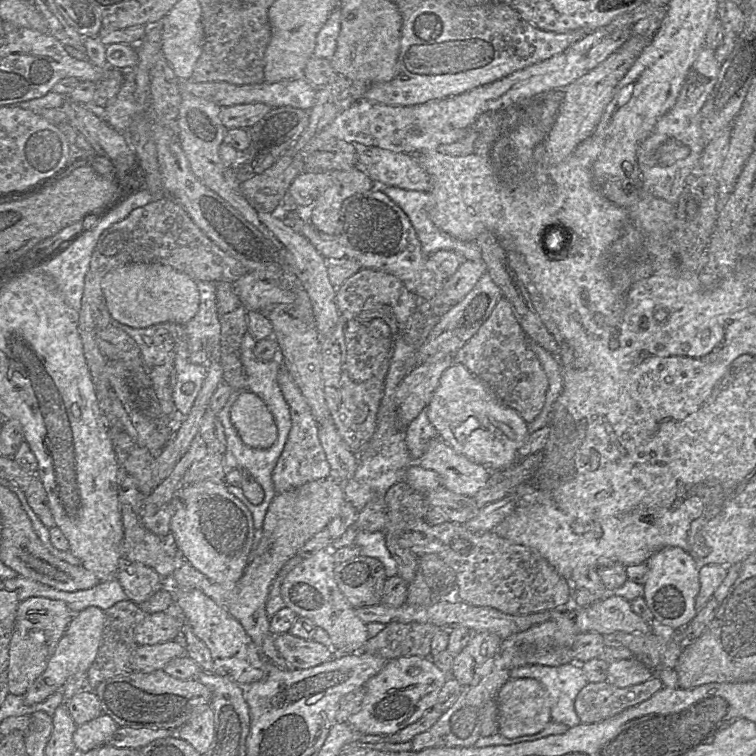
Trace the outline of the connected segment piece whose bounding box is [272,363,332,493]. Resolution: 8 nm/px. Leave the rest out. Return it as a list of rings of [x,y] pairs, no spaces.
[[[284,363],[279,370],[278,383],[283,396],[289,405],[292,421],[292,428],[284,450],[272,472],[272,481],[275,492],[281,493],[296,489],[314,480],[332,476],[332,473],[319,439],[319,425],[313,417],[305,397],[292,379]]]

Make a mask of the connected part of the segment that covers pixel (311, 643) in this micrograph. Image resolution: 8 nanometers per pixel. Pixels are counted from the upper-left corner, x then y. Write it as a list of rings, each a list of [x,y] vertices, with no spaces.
[[[289,632],[275,637],[275,647],[286,662],[293,666],[293,669],[309,669],[334,657],[332,648],[314,640],[294,636]]]

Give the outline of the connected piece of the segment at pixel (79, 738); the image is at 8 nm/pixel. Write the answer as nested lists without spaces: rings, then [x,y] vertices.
[[[102,713],[97,718],[77,726],[73,735],[75,748],[86,752],[104,745],[118,728],[110,716]]]

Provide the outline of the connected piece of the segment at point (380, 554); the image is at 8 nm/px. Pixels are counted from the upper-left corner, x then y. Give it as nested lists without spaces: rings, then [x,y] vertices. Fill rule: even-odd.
[[[359,531],[354,543],[361,547],[361,555],[377,558],[384,565],[387,578],[398,576],[397,563],[386,546],[386,534],[382,531]]]

